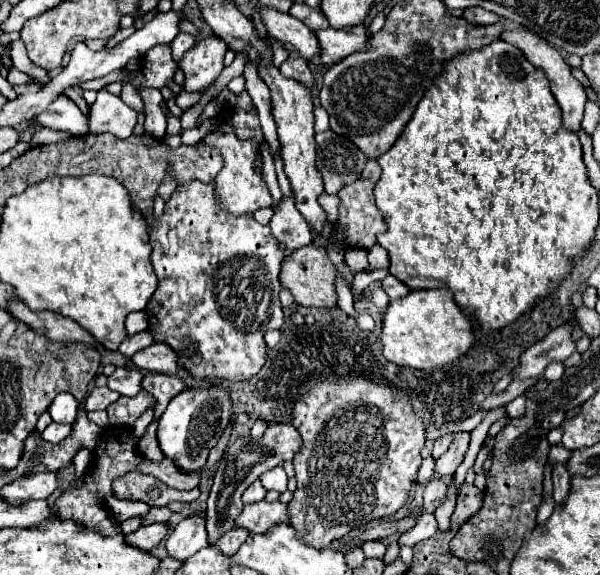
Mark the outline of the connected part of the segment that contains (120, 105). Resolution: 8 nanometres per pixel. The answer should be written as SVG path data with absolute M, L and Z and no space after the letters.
M105 87L99 89L97 101L89 111L89 133L113 133L119 139L133 135L137 125L137 111L131 109L121 97L111 95Z

